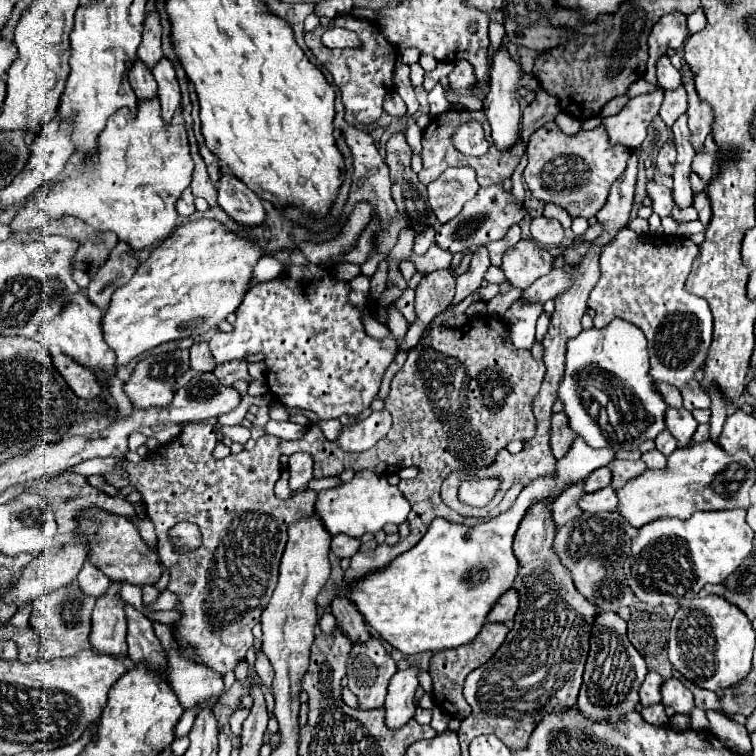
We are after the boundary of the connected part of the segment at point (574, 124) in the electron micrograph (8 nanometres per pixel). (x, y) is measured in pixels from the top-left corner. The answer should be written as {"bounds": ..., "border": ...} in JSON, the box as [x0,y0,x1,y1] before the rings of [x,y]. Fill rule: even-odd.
{"bounds":[557,113,581,135],"border":[[[559,113],[557,117],[563,117],[563,121],[557,119],[557,127],[565,133],[565,135],[577,135],[581,131],[581,123],[577,119],[573,119],[571,115],[565,115],[565,113]]]}

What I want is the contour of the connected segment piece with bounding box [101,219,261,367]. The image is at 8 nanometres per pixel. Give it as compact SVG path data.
M197 219L177 227L173 235L165 239L157 249L153 249L151 255L137 267L131 281L119 287L111 297L109 311L101 321L101 329L105 343L115 351L115 365L125 367L131 359L151 351L161 343L185 337L201 337L215 329L219 321L223 321L231 311L239 307L253 267L259 259L261 251L257 243L237 239L233 233L225 233L223 225L217 221Z

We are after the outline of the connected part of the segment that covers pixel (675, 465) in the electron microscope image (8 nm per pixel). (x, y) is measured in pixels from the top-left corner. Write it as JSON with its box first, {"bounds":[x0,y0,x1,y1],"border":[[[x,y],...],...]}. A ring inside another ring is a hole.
{"bounds":[617,441,755,527],"border":[[[713,441],[695,443],[687,449],[677,449],[667,457],[665,469],[647,469],[643,475],[629,479],[617,489],[617,513],[631,525],[643,527],[645,523],[661,517],[689,519],[693,511],[717,511],[729,507],[749,507],[749,487],[753,485],[755,463],[747,451],[727,455]]]}

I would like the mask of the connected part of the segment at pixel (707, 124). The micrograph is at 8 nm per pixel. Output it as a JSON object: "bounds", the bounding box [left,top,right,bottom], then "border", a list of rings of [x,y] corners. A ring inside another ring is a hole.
{"bounds":[685,81,715,147],"border":[[[687,81],[685,91],[689,95],[689,109],[687,109],[687,121],[689,121],[689,129],[691,129],[691,145],[699,147],[703,145],[705,137],[711,133],[711,125],[715,121],[713,117],[713,109],[709,107],[707,101],[699,99],[695,85],[691,81]]]}

